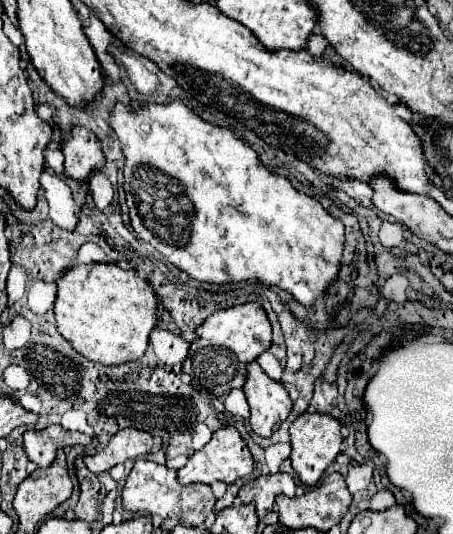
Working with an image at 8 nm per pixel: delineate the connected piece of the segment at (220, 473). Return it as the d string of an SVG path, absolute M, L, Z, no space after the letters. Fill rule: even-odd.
M221 427L215 431L213 439L207 443L207 447L195 451L187 465L179 469L179 483L189 485L189 483L215 483L215 481L225 481L225 483L235 483L237 479L249 475L253 471L253 457L241 439L239 431L235 427Z

